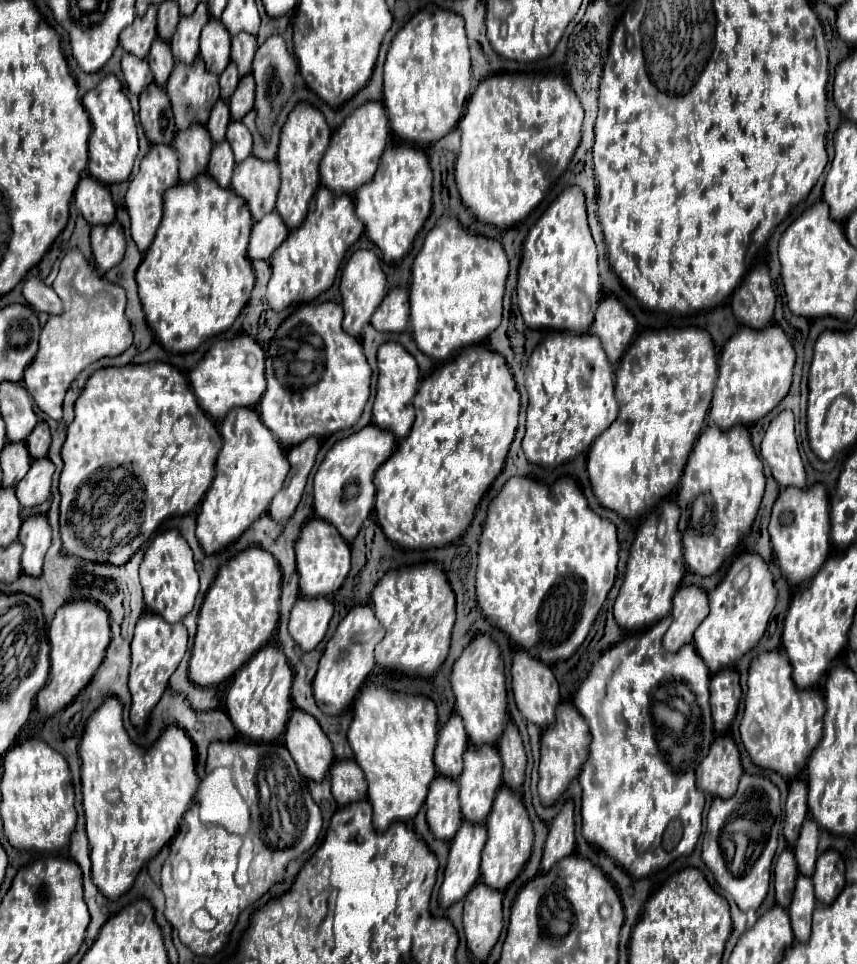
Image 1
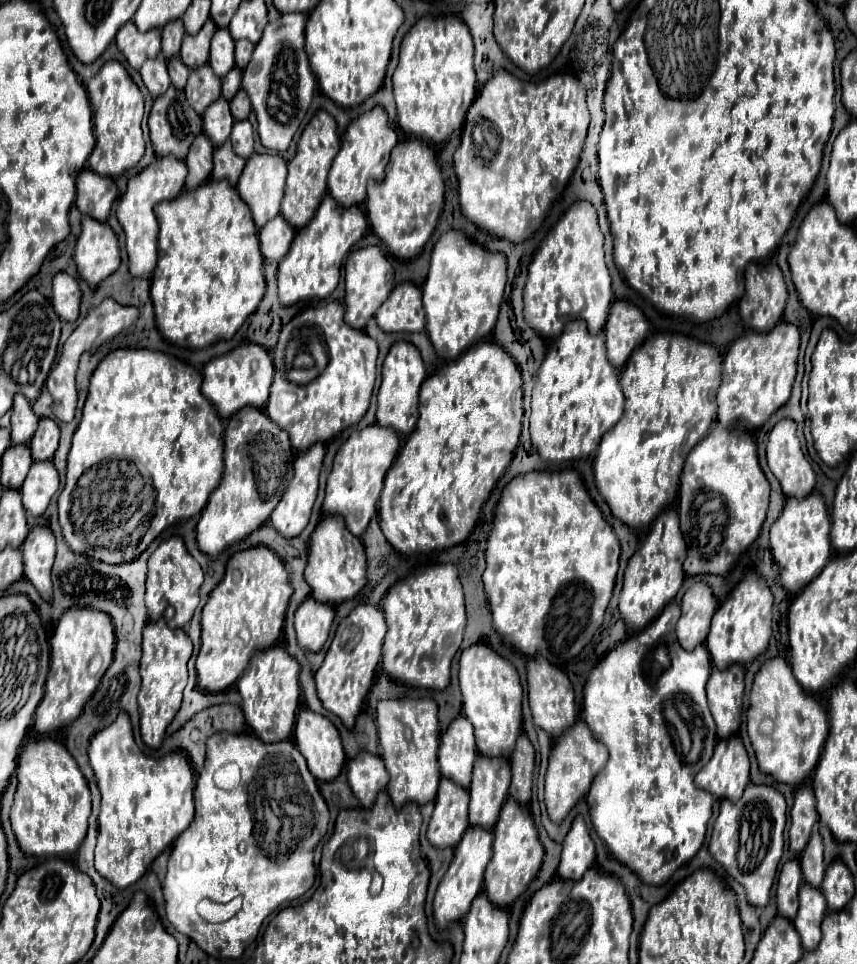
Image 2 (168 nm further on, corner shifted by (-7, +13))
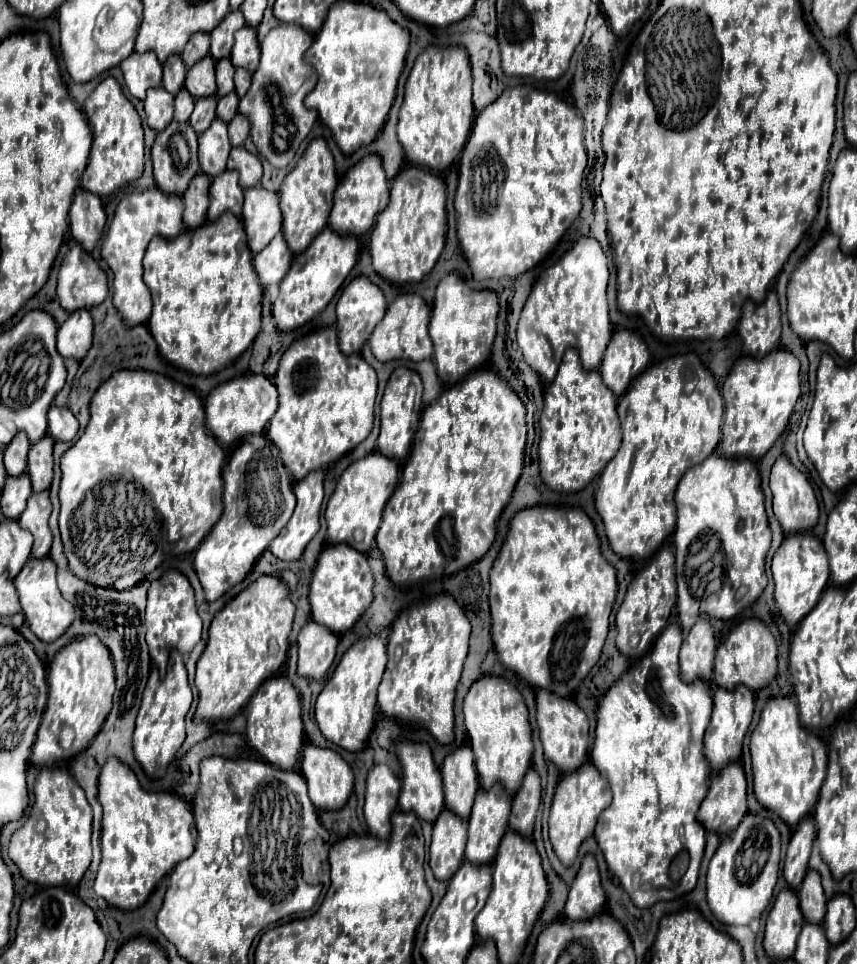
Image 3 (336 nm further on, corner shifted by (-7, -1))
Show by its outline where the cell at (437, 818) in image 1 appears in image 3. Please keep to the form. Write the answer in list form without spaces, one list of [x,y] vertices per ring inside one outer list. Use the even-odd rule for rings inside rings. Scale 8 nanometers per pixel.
[[[443,809],[443,815],[433,825],[431,859],[429,865],[437,881],[449,881],[463,863],[463,851],[467,841],[467,821]]]

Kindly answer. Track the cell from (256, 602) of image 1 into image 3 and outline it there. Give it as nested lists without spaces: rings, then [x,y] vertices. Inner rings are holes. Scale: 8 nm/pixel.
[[[265,575],[213,617],[207,647],[197,663],[199,703],[193,713],[195,721],[231,719],[247,705],[257,687],[279,671],[287,657],[293,615],[295,603],[287,595],[287,587]]]

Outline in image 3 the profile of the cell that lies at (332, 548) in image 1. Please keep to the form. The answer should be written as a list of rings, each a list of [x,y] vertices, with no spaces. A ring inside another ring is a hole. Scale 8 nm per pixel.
[[[347,545],[325,547],[311,577],[309,601],[311,619],[315,623],[329,627],[335,635],[343,635],[345,631],[349,631],[373,601],[373,571],[367,555]]]

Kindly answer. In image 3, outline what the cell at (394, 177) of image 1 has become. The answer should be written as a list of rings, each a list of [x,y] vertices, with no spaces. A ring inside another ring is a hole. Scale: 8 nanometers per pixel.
[[[421,167],[403,169],[391,183],[387,209],[379,213],[377,225],[371,229],[369,251],[375,273],[397,285],[419,283],[437,263],[445,231],[445,183]]]

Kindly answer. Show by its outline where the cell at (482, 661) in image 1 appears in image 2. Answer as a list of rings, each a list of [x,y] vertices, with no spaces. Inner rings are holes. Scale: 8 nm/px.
[[[475,643],[461,653],[459,683],[463,695],[463,715],[475,727],[475,743],[481,755],[509,757],[521,733],[521,697],[523,689],[515,667],[499,657],[491,645]]]

